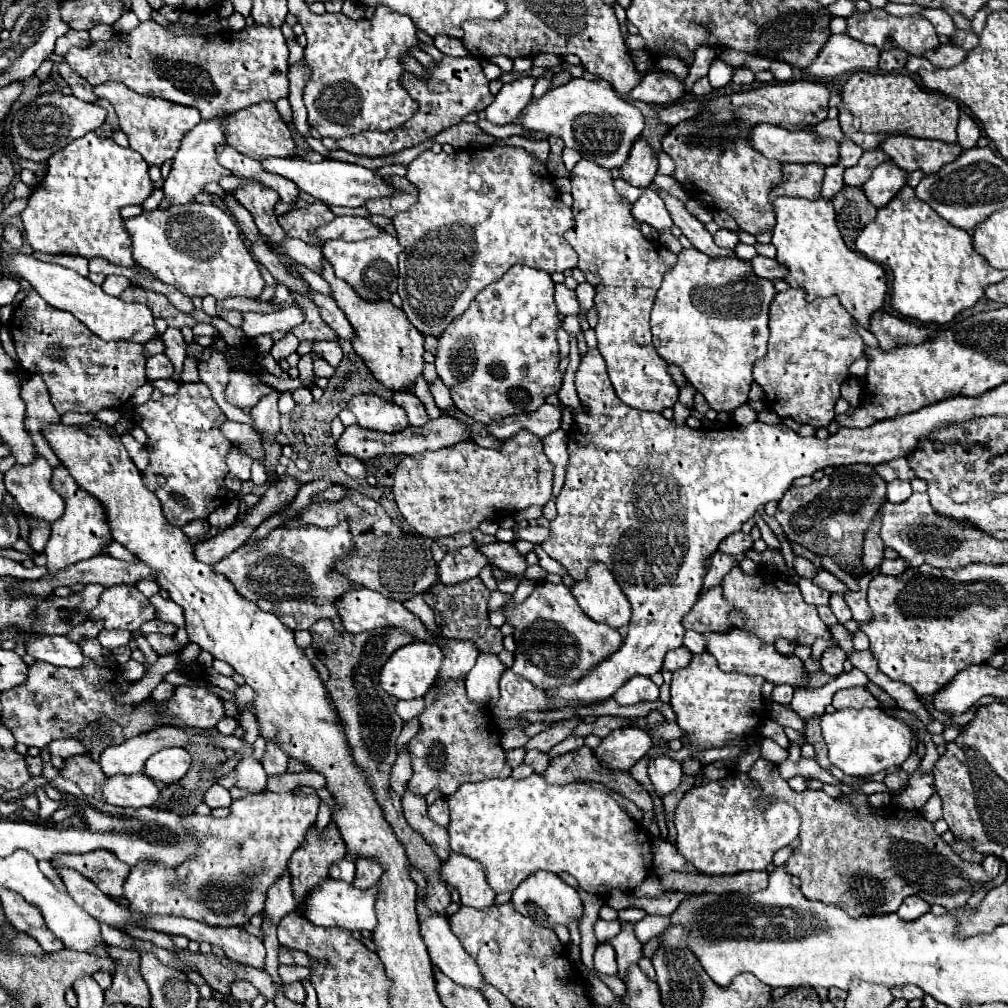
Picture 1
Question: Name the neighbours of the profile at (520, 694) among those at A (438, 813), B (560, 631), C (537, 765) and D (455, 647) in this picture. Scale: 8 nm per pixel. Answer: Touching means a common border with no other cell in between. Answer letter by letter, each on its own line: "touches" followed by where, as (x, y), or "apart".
A: apart
B: touches (527, 680)
C: apart
D: apart

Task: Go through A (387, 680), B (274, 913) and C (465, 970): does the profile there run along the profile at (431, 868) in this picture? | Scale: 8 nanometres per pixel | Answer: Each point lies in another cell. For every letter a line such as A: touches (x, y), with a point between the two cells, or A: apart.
A: touches (382, 666)
B: apart
C: touches (444, 916)

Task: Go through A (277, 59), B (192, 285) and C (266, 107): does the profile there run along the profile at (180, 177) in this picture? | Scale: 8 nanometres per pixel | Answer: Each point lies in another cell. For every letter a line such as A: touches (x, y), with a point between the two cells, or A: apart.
A: touches (212, 118)
B: touches (182, 203)
C: touches (223, 130)

